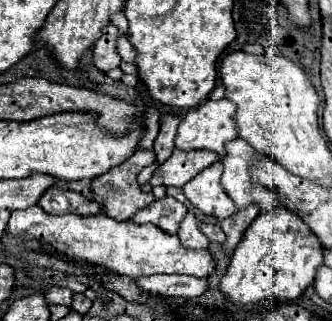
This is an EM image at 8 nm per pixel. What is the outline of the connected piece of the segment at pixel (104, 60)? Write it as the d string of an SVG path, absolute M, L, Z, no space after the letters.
M108 25L104 31L102 31L102 37L94 43L94 63L100 71L108 73L110 69L116 69L120 67L122 63L122 57L120 53L116 51L116 43L118 39L122 37L122 31L116 27L116 25Z

